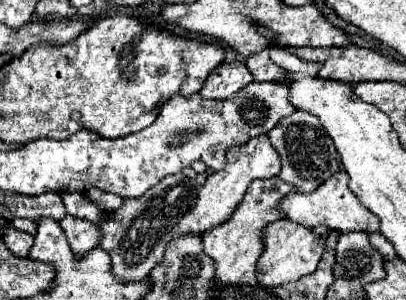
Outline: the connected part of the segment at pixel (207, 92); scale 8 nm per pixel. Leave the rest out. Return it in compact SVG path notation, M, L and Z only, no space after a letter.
M240 61L222 63L208 75L204 87L200 89L200 95L204 99L230 99L250 81L254 79L250 71L244 67L244 63Z

